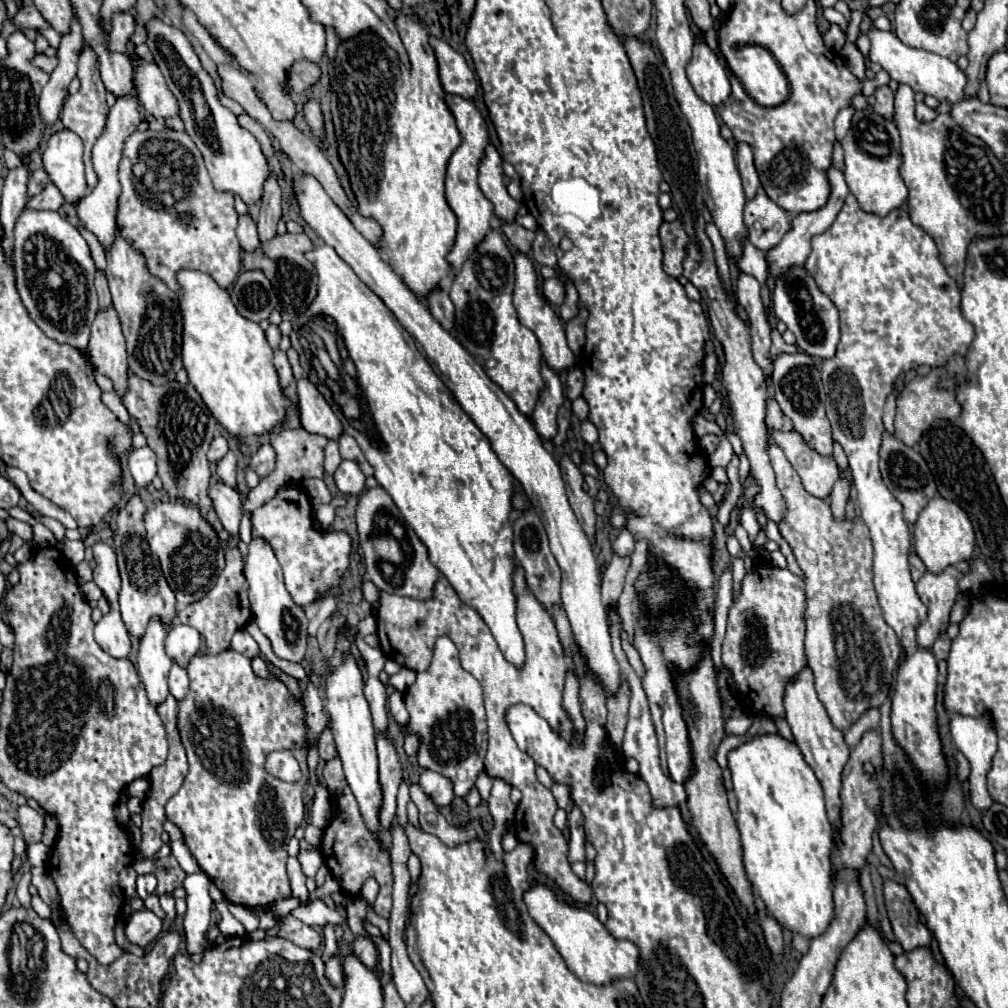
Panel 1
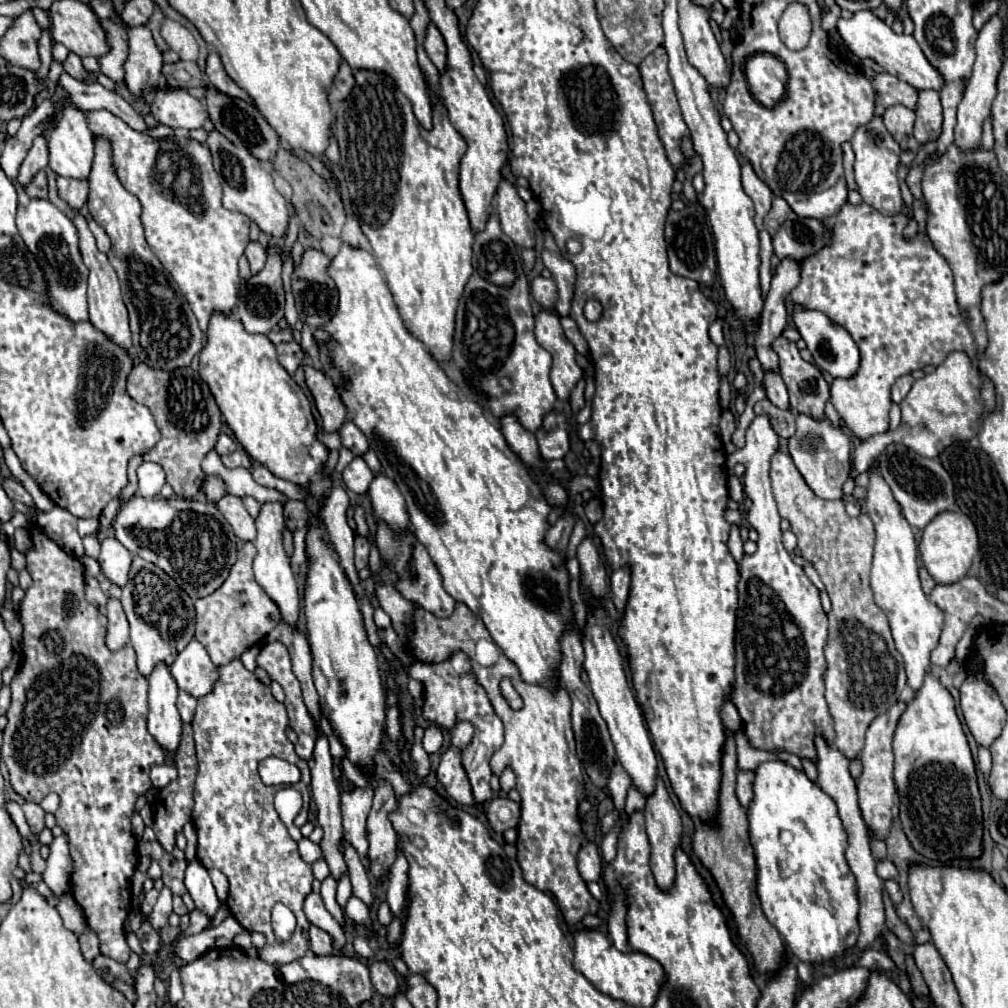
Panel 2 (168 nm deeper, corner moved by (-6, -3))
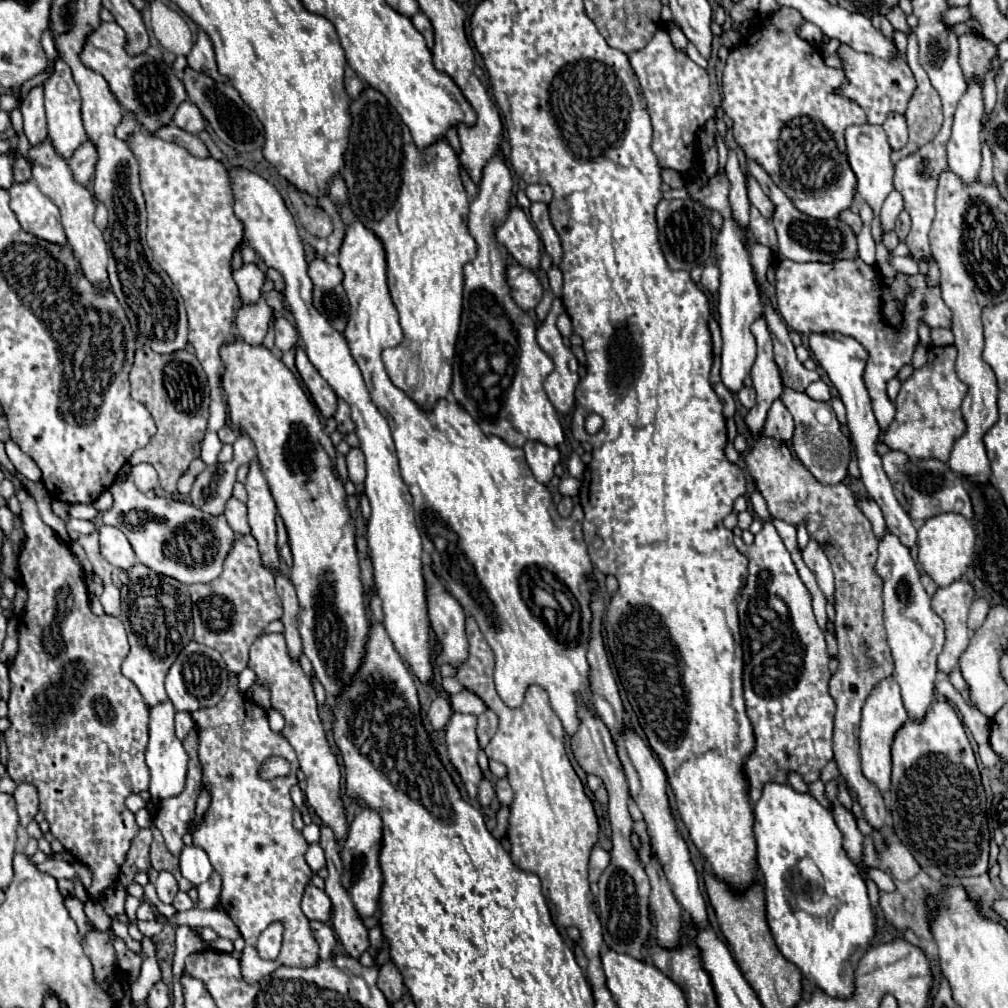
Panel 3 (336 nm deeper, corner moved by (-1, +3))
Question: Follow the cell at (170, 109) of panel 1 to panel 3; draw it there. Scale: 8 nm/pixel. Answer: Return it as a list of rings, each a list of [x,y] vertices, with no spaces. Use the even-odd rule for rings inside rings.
[[[183,102],[183,104],[177,108],[173,122],[175,122],[181,130],[185,130],[185,132],[189,132],[189,134],[199,134],[199,132],[203,132],[203,128],[205,128],[205,120],[203,120],[201,110],[199,110],[197,106],[193,106],[193,104],[187,104],[187,102]]]

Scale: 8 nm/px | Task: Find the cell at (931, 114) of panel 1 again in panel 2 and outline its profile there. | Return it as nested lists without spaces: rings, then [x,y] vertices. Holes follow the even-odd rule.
[[[876,74],[872,80],[872,86],[878,94],[876,116],[882,116],[882,112],[892,104],[904,104],[910,110],[916,110],[918,106],[918,92],[910,84],[898,80],[892,74]]]

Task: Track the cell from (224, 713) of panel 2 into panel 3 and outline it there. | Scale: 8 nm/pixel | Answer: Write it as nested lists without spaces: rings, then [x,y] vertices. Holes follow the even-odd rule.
[[[237,676],[229,678],[229,690],[223,696],[223,700],[217,706],[197,710],[191,714],[193,720],[199,726],[199,760],[203,766],[203,784],[211,792],[211,806],[203,816],[201,828],[193,834],[193,844],[203,848],[209,854],[209,860],[213,868],[223,876],[223,890],[221,890],[221,906],[231,916],[235,926],[239,928],[245,948],[241,956],[241,976],[247,984],[257,984],[271,972],[275,972],[281,966],[289,968],[311,968],[319,964],[319,948],[311,934],[311,926],[307,916],[301,912],[299,902],[303,898],[305,886],[311,880],[313,872],[305,862],[307,852],[307,840],[299,830],[293,828],[293,802],[289,796],[289,788],[297,784],[297,756],[287,740],[283,740],[279,734],[275,734],[269,728],[267,714],[255,706],[247,696],[237,692]],[[271,756],[281,756],[291,764],[291,772],[285,778],[265,780],[259,776],[259,768],[263,762]],[[273,922],[283,924],[283,946],[275,960],[263,960],[257,954],[257,938],[259,934]]]

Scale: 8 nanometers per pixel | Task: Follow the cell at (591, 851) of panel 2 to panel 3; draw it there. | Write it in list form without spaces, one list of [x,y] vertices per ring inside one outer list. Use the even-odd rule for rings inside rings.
[[[595,848],[593,854],[591,854],[591,862],[589,862],[589,880],[591,882],[597,882],[601,872],[609,866],[609,860],[611,860],[611,854],[605,852],[603,848]]]

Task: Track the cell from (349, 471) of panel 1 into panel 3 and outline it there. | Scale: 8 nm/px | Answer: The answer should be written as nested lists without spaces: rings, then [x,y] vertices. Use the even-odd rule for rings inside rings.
[[[351,448],[347,454],[347,468],[349,468],[349,478],[355,484],[361,484],[365,480],[365,456],[361,448]]]

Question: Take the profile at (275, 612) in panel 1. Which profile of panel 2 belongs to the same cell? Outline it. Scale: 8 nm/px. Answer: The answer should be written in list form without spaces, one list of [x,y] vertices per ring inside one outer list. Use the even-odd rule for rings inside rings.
[[[278,502],[262,504],[260,516],[256,520],[256,528],[258,528],[258,536],[254,540],[254,546],[258,550],[258,554],[254,558],[256,582],[270,596],[270,600],[278,606],[282,622],[286,622],[290,628],[296,628],[298,626],[298,614],[300,614],[300,596],[298,596],[296,578],[294,578],[292,568],[290,568],[290,560],[282,548],[282,528],[284,528],[282,504],[278,504]]]

